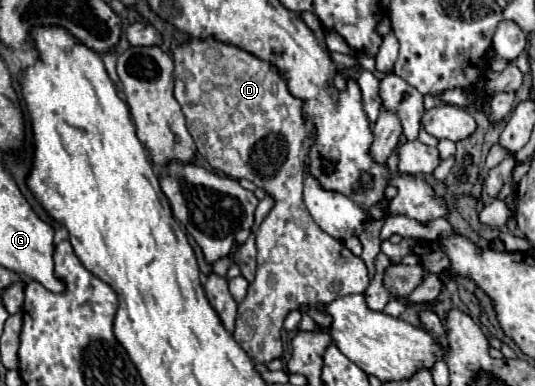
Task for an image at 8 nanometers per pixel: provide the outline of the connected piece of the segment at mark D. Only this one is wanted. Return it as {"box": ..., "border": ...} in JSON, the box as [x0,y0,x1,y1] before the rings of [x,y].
{"box":[172,37,370,363],"border":[[[212,37],[182,43],[180,47],[176,47],[172,57],[176,81],[174,97],[182,105],[188,131],[196,141],[200,157],[204,157],[214,171],[220,171],[232,179],[248,179],[276,199],[276,205],[256,231],[258,269],[244,301],[238,305],[238,319],[234,329],[234,339],[238,341],[238,345],[254,361],[268,363],[276,357],[282,357],[282,321],[290,311],[298,309],[300,305],[318,307],[350,293],[364,293],[370,285],[368,269],[364,261],[356,257],[342,241],[336,241],[334,237],[324,233],[308,215],[308,209],[302,203],[304,181],[300,153],[302,141],[308,135],[308,127],[304,123],[302,99],[296,99],[288,91],[286,79],[280,69],[240,47],[220,43]]]}

